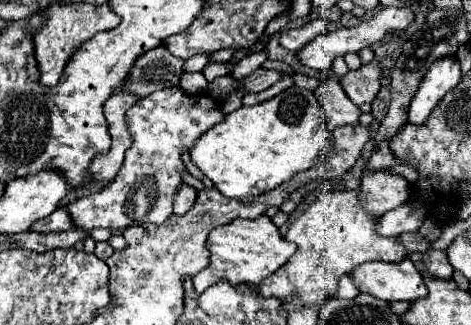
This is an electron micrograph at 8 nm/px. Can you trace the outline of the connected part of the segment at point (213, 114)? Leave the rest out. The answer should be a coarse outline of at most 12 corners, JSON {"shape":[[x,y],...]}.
{"shape":[[178,86],[126,112],[132,146],[72,224],[162,224],[184,184],[180,150],[224,120]]}

